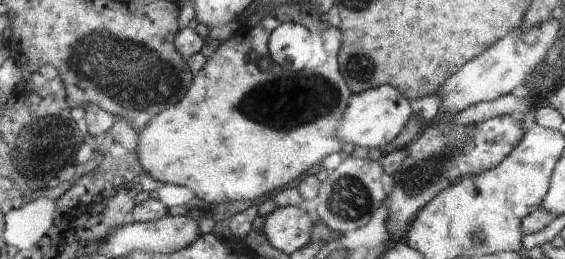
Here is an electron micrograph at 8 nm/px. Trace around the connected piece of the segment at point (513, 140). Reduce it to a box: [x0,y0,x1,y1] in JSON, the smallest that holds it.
[387,115,524,243]

